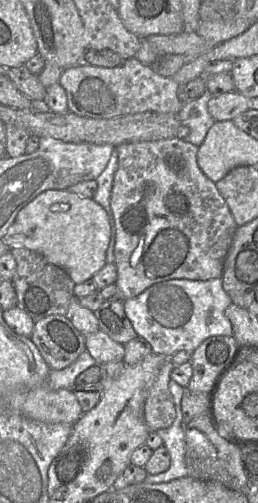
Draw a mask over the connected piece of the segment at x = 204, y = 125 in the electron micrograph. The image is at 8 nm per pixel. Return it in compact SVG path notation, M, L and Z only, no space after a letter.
M206 90L201 97L183 103L178 113L182 126L190 128L190 133L184 140L198 147L204 142L209 129L217 122L208 111L208 102L212 96Z

